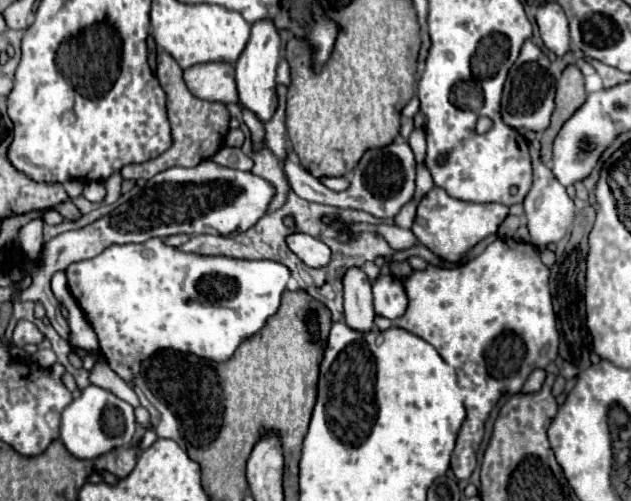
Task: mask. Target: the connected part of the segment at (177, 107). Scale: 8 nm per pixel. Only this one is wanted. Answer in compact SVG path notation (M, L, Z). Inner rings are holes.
M161 51L157 55L157 79L161 87L167 93L167 113L171 121L171 135L173 135L173 147L159 155L157 159L139 163L139 165L127 165L121 169L123 179L149 179L157 173L169 169L169 167L195 167L201 161L215 155L225 139L225 133L229 129L229 113L223 103L209 103L193 97L183 81L183 69L175 63L175 59Z

